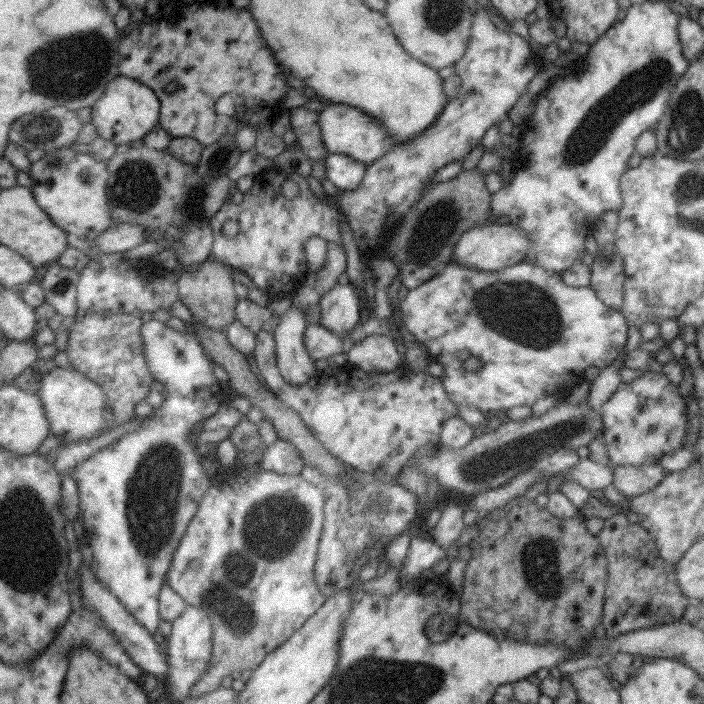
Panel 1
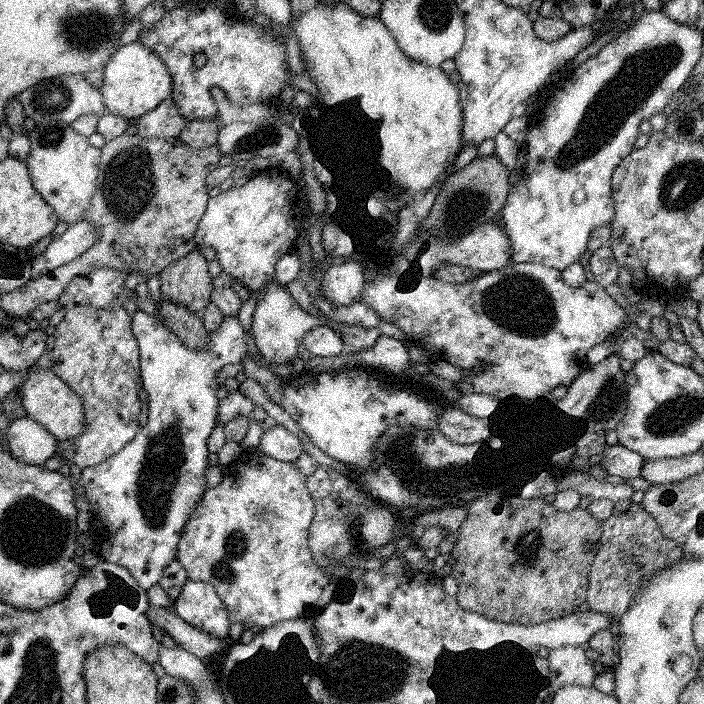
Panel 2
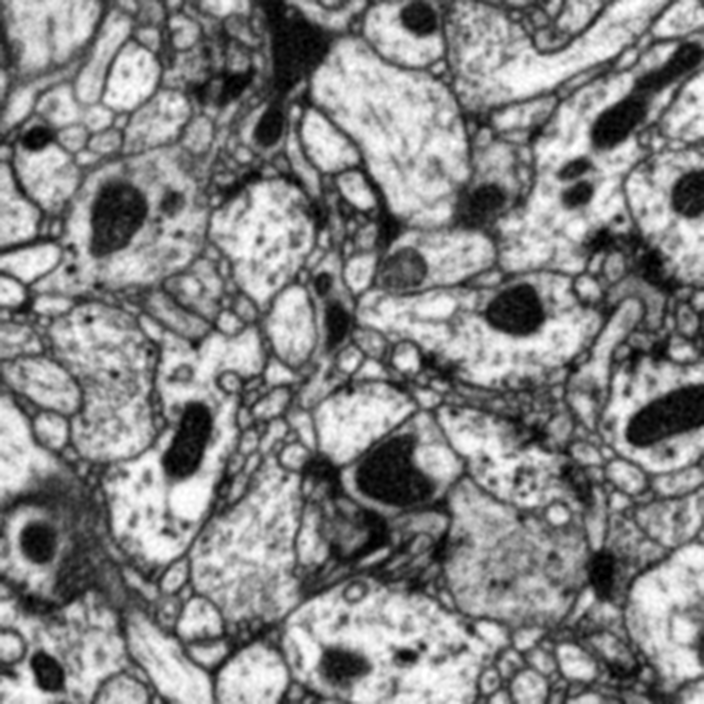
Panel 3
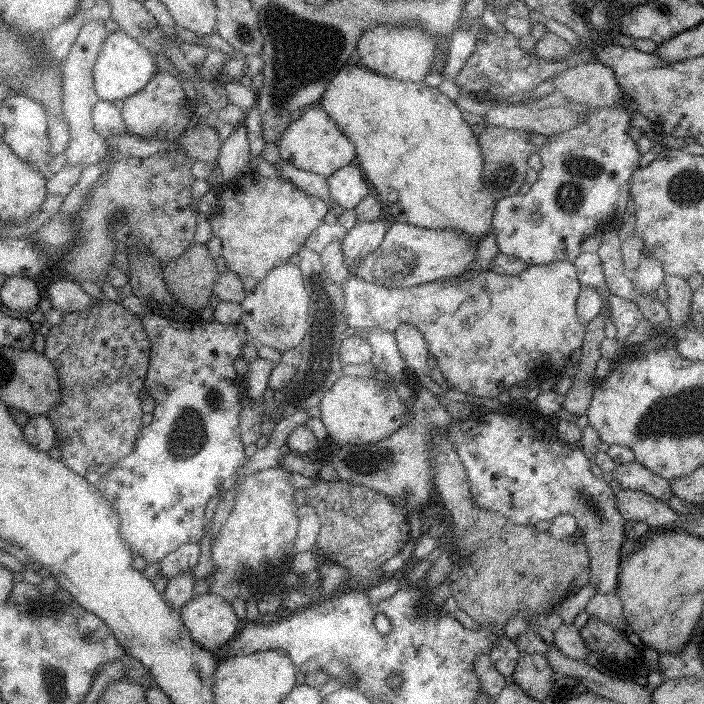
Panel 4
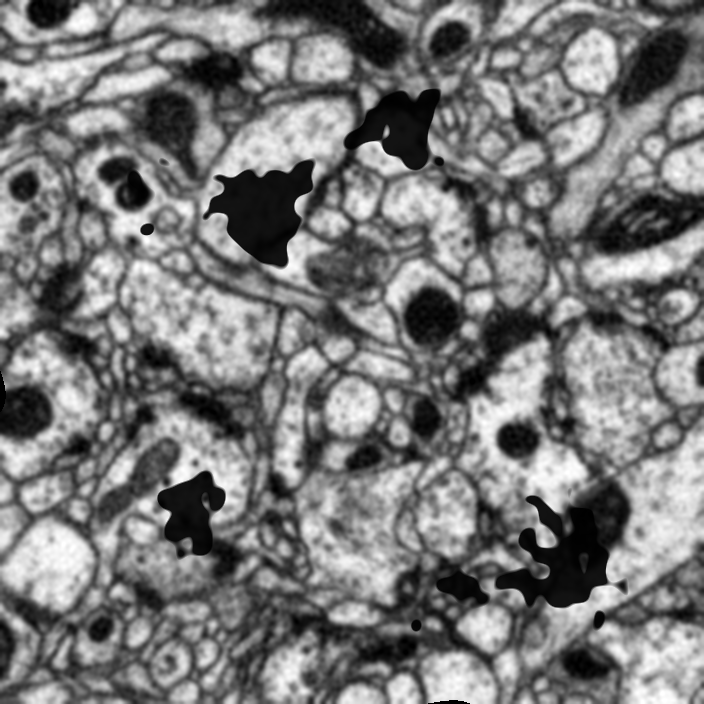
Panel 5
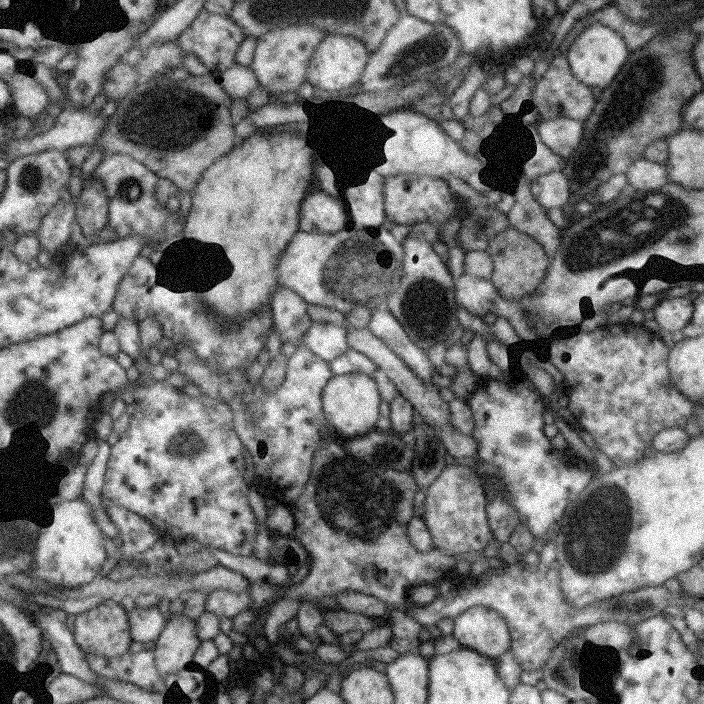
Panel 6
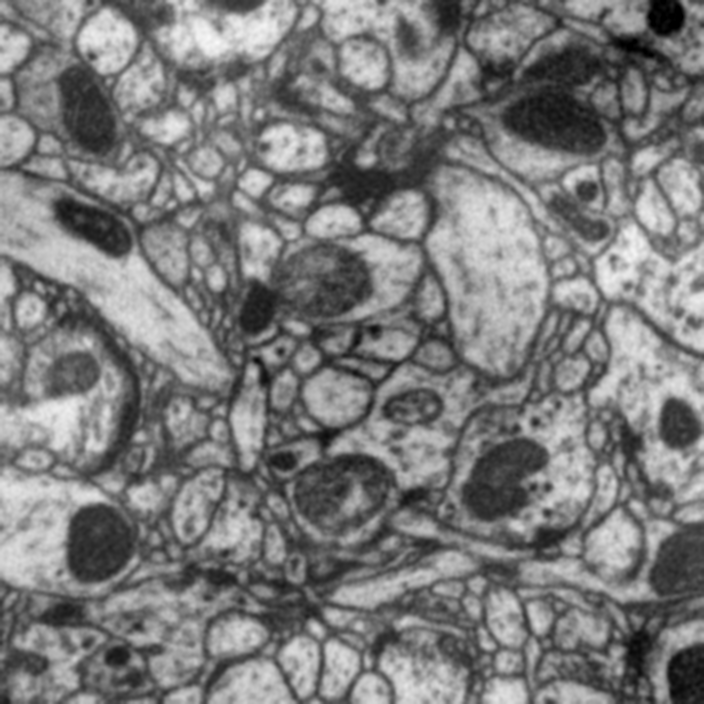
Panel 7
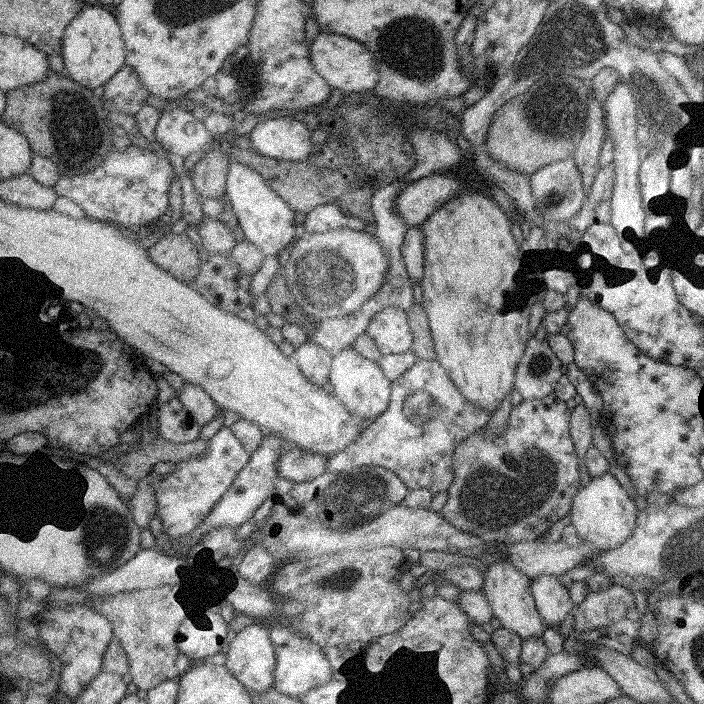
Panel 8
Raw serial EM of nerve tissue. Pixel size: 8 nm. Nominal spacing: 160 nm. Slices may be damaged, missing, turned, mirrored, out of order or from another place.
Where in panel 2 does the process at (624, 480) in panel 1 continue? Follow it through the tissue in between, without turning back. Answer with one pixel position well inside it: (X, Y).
(657, 471)

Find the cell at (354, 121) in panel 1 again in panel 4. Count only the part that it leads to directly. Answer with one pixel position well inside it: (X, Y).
(314, 143)

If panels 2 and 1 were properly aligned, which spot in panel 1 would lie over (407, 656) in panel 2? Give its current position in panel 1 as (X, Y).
(406, 666)

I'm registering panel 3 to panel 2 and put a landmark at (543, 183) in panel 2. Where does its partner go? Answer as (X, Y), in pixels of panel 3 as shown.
(546, 190)

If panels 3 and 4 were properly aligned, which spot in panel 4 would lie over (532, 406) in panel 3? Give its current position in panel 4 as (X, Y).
(535, 406)

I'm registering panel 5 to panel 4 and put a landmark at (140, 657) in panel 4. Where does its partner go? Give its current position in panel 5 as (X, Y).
(563, 657)

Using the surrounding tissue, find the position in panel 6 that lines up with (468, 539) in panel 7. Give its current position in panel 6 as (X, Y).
(230, 547)

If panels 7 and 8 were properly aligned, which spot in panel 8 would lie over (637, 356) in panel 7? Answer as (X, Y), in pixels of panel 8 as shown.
(607, 360)

